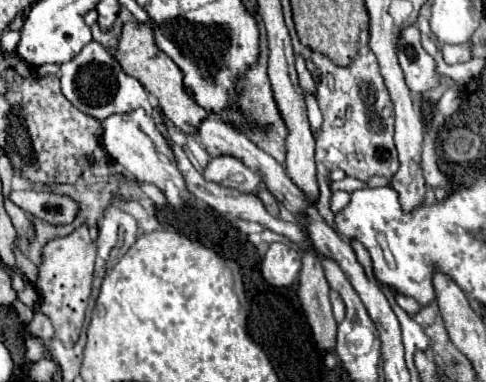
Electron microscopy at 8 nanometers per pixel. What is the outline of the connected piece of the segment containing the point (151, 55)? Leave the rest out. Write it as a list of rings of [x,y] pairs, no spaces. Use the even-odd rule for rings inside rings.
[[[128,21],[122,27],[122,33],[118,37],[118,47],[116,47],[116,55],[114,59],[120,63],[122,71],[136,77],[150,95],[154,95],[162,107],[162,113],[182,131],[186,133],[194,133],[198,131],[200,121],[208,115],[208,111],[204,111],[202,107],[198,107],[192,99],[192,95],[188,95],[182,87],[182,71],[174,65],[174,61],[170,57],[166,57],[166,53],[162,53],[154,39],[152,39],[152,29],[146,23],[136,23],[136,21]]]

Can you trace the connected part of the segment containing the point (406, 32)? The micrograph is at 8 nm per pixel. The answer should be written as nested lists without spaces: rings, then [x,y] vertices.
[[[408,25],[398,35],[398,61],[412,93],[424,93],[436,87],[436,65],[434,59],[422,49],[420,31],[416,25]]]

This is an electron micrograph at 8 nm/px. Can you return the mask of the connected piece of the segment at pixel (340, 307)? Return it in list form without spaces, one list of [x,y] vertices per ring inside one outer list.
[[[336,291],[330,293],[330,301],[332,301],[332,309],[334,309],[334,317],[338,323],[342,323],[344,319],[344,301],[340,299],[340,295]]]

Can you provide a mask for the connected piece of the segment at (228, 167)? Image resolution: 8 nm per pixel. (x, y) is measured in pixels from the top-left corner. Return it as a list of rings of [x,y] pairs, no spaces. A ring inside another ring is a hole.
[[[232,155],[212,157],[204,169],[204,177],[220,185],[230,185],[234,189],[240,189],[244,193],[256,191],[260,183],[258,173],[254,173],[250,167],[246,167],[240,159]]]

